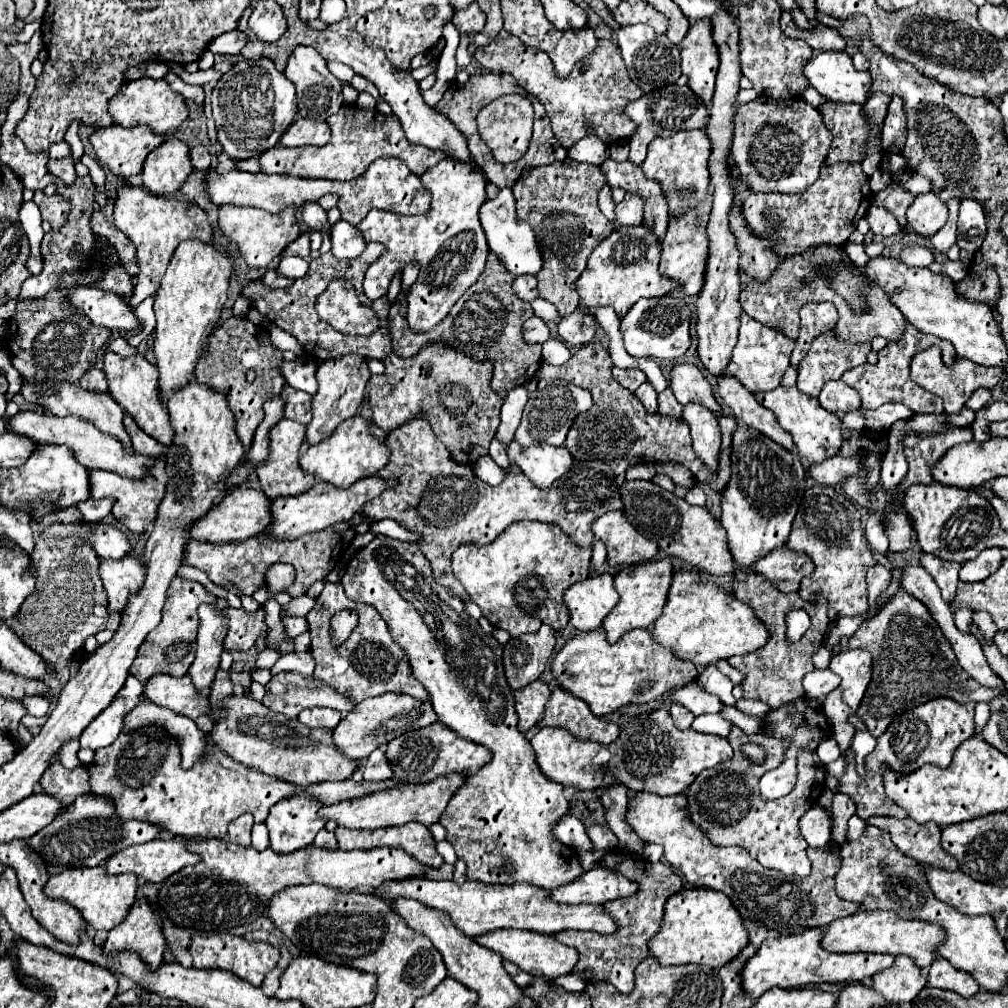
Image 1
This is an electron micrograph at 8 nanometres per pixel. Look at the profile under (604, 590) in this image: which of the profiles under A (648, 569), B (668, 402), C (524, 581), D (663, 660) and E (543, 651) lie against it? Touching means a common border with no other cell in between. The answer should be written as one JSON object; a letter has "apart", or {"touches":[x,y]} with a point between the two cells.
{"A":{"touches":[617,601]},"B":"apart","C":{"touches":[565,601]},"D":{"touches":[590,630]},"E":"apart"}

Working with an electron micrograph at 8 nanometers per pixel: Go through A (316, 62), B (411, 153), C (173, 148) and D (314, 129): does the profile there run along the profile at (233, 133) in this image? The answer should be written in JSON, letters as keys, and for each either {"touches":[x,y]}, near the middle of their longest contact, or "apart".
{"A":{"touches":[295,91]},"B":{"touches":[268,150]},"C":"apart","D":{"touches":[287,129]}}

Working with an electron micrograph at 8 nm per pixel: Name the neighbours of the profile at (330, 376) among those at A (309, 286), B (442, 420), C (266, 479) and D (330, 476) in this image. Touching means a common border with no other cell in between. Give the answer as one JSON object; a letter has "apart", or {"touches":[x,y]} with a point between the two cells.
{"A":{"touches":[345,354]},"B":{"touches":[366,387]},"C":{"touches":[305,435]},"D":{"touches":[333,433]}}

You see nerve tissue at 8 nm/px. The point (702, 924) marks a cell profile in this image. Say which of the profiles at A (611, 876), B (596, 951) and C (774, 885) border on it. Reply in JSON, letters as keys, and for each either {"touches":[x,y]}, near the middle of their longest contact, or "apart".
{"A":"apart","B":{"touches":[661,920]},"C":{"touches":[723,894]}}

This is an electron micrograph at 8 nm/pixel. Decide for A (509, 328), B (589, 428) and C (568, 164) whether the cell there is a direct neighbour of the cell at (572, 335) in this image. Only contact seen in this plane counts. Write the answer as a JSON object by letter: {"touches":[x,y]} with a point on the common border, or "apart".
{"A":"apart","B":{"touches":[585,345]},"C":{"touches":[569,313]}}

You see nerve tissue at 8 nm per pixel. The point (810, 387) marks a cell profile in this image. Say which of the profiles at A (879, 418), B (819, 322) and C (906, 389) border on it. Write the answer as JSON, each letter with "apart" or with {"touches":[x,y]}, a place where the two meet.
{"A":"apart","B":{"touches":[811,343]},"C":{"touches":[851,368]}}

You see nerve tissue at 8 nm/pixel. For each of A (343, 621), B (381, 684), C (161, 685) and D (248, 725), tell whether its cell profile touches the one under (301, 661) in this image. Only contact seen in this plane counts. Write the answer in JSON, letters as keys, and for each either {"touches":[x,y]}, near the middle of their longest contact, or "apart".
{"A":"apart","B":{"touches":[315,661]},"C":"apart","D":"apart"}

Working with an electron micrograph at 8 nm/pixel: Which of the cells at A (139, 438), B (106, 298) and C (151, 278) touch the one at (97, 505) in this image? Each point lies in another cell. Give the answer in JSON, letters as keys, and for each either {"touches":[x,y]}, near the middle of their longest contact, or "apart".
{"A":"apart","B":"apart","C":"apart"}

